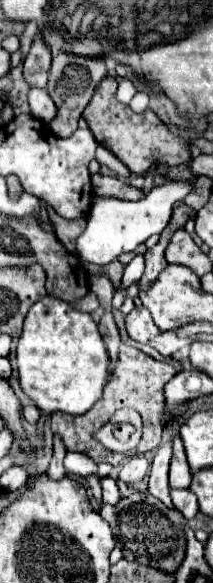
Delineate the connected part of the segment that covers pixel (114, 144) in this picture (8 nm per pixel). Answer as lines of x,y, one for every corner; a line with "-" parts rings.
105,76
99,86
95,88
95,96
91,98
89,106
83,112
83,118
87,120
95,140
111,150
129,170
131,174
143,174
153,164
167,164
167,166
179,166
191,160
189,142
171,134
169,126
159,120
159,116
153,110
145,110
143,114
135,114
129,106
121,104
115,96
117,92
117,78

